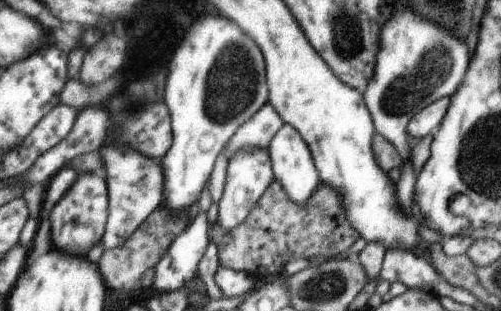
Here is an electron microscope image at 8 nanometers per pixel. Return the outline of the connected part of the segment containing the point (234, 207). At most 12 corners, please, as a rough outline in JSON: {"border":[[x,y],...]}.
{"border":[[267,149],[227,160],[216,222],[232,232],[273,180]]}

